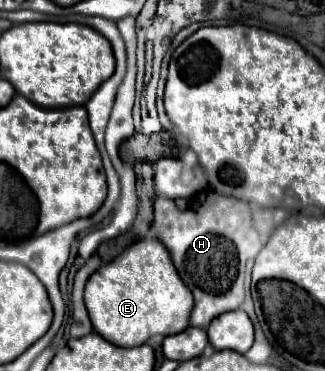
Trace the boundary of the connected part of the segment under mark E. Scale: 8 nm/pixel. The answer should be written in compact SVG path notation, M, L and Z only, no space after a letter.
M155 237L135 241L111 263L99 267L85 285L84 301L93 329L113 345L125 347L141 345L153 335L181 333L193 309L193 295L173 267L167 247Z

